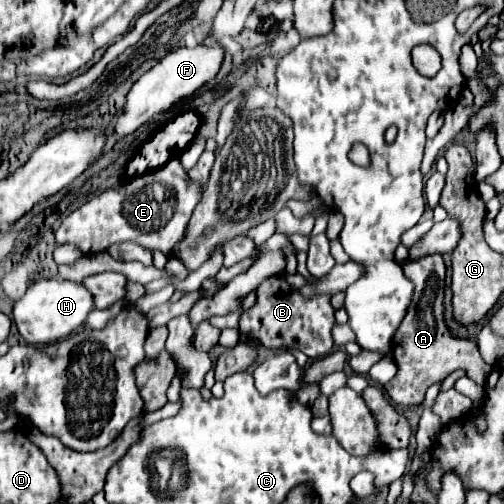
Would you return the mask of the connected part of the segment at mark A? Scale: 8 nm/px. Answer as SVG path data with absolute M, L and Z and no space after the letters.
M427 254L415 262L405 264L403 272L415 284L415 300L407 316L403 318L399 330L393 336L393 354L395 354L395 364L399 372L389 384L385 384L385 390L391 396L391 400L401 406L421 404L427 388L435 382L443 382L449 374L455 372L453 368L461 364L463 368L457 368L457 370L465 370L467 378L471 378L477 386L483 386L491 372L491 366L483 362L477 342L473 342L471 338L453 334L449 326L445 324L445 304L443 304L445 262L443 262L443 256Z

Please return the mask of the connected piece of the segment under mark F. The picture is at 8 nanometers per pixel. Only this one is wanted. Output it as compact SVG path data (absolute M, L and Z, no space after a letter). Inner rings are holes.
M201 42L195 48L187 48L187 46L173 48L163 60L159 60L149 72L145 72L133 84L131 92L127 94L123 114L113 120L115 134L119 138L123 138L125 134L129 134L129 132L137 130L141 124L145 124L151 116L165 112L173 104L177 104L179 100L185 100L191 94L195 94L201 86L205 86L211 78L215 78L221 62L223 62L223 48L221 46L211 46L207 42Z

